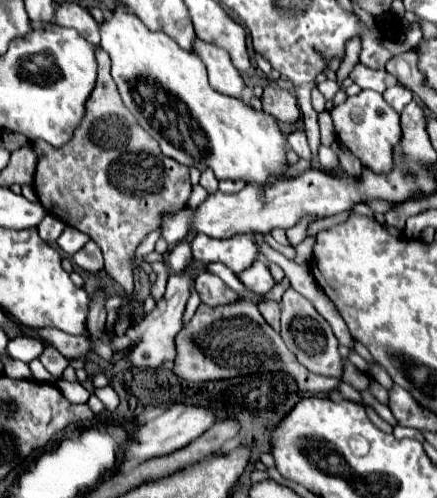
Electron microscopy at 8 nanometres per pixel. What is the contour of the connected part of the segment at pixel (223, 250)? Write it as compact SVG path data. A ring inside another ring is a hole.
M197 233L191 245L195 261L205 265L221 261L235 273L251 267L251 263L257 259L257 247L245 235L235 235L231 239L213 239L203 233Z

